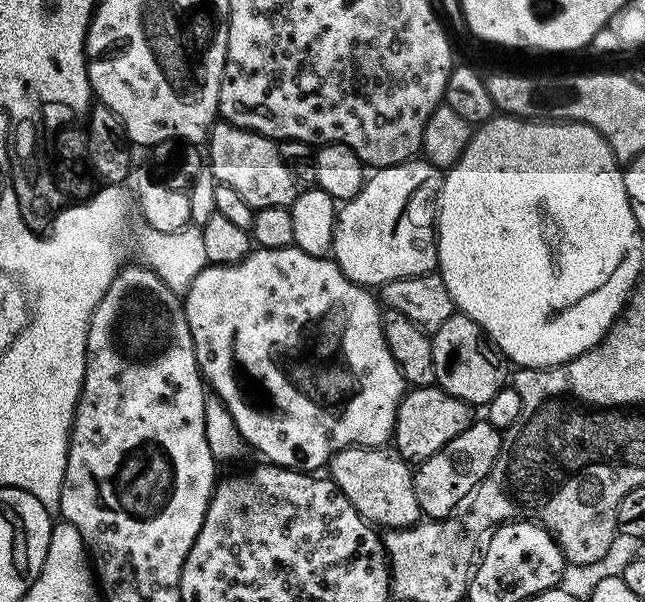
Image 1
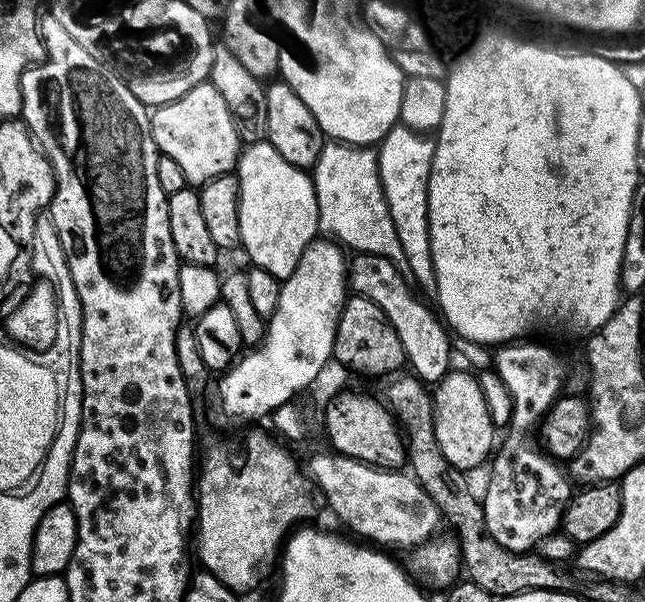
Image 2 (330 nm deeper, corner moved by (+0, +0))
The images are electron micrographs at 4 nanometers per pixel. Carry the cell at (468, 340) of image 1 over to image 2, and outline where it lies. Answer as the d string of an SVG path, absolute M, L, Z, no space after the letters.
M449 370L432 392L434 438L438 438L442 454L446 454L446 462L458 469L469 470L493 455L498 429L490 422L490 410L486 410L486 398L482 398L479 379L468 372L456 371Z

